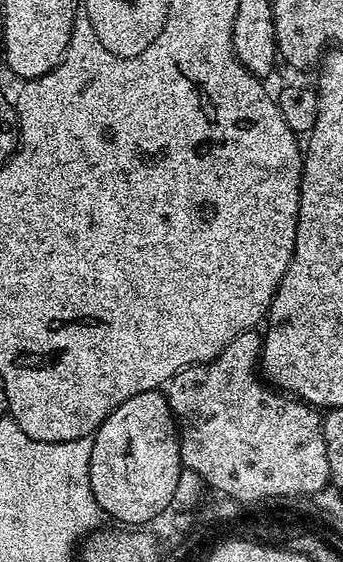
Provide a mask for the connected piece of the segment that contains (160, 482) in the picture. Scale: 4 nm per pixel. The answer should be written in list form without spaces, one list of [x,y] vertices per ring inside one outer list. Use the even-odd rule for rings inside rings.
[[[161,390],[145,391],[136,393],[136,397],[128,397],[124,405],[120,405],[98,426],[92,438],[91,487],[102,513],[107,516],[110,514],[114,518],[111,520],[122,525],[143,525],[173,504],[176,481],[180,481],[180,473],[184,468],[178,424],[170,409],[170,402]]]

